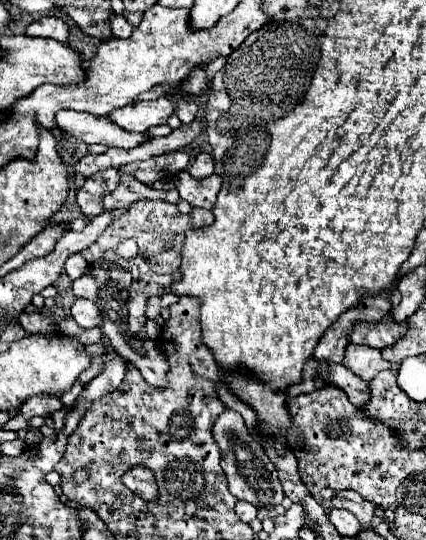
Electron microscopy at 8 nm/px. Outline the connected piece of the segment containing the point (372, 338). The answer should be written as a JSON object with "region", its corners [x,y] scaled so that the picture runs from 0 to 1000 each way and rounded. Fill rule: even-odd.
{"region":[[[899,589],[885,600],[866,600],[866,596],[838,600],[824,615],[824,633],[876,641],[876,644],[908,644],[927,637],[937,626],[946,626],[946,619],[951,619],[946,600],[927,600],[918,589]],[[904,600],[923,611],[913,607],[904,611]]]}

